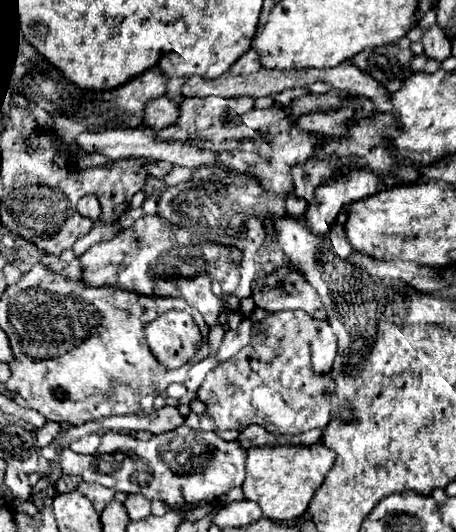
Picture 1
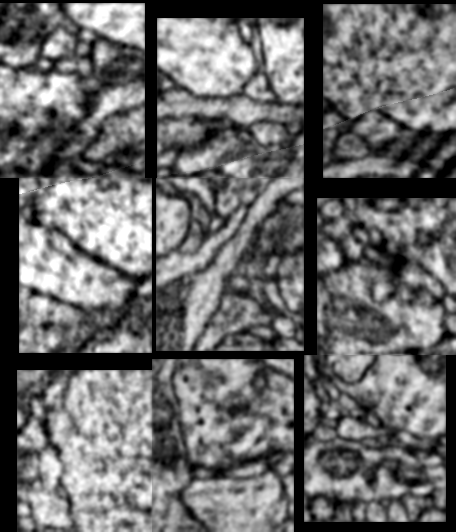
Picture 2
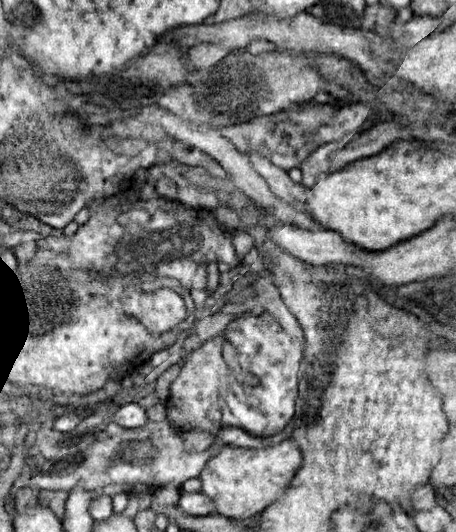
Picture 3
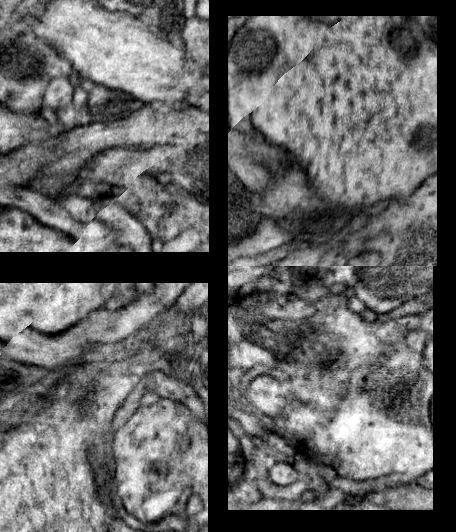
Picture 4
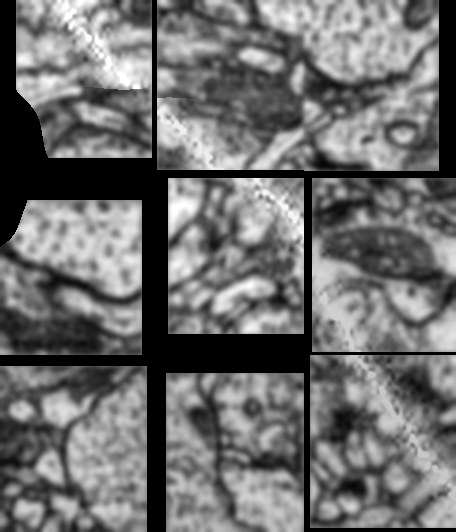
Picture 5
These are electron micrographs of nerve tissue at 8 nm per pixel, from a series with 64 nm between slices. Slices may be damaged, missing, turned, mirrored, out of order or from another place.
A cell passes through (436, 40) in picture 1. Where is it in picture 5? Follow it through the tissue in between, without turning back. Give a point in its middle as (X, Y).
(88, 0)

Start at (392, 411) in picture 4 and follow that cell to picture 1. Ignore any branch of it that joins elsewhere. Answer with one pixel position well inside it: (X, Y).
(78, 358)

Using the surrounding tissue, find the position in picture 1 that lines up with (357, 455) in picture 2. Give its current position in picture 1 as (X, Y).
(160, 450)

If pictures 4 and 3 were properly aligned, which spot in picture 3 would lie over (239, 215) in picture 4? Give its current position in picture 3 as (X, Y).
(215, 91)

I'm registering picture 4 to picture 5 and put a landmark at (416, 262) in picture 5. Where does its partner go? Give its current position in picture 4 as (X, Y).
(327, 353)

